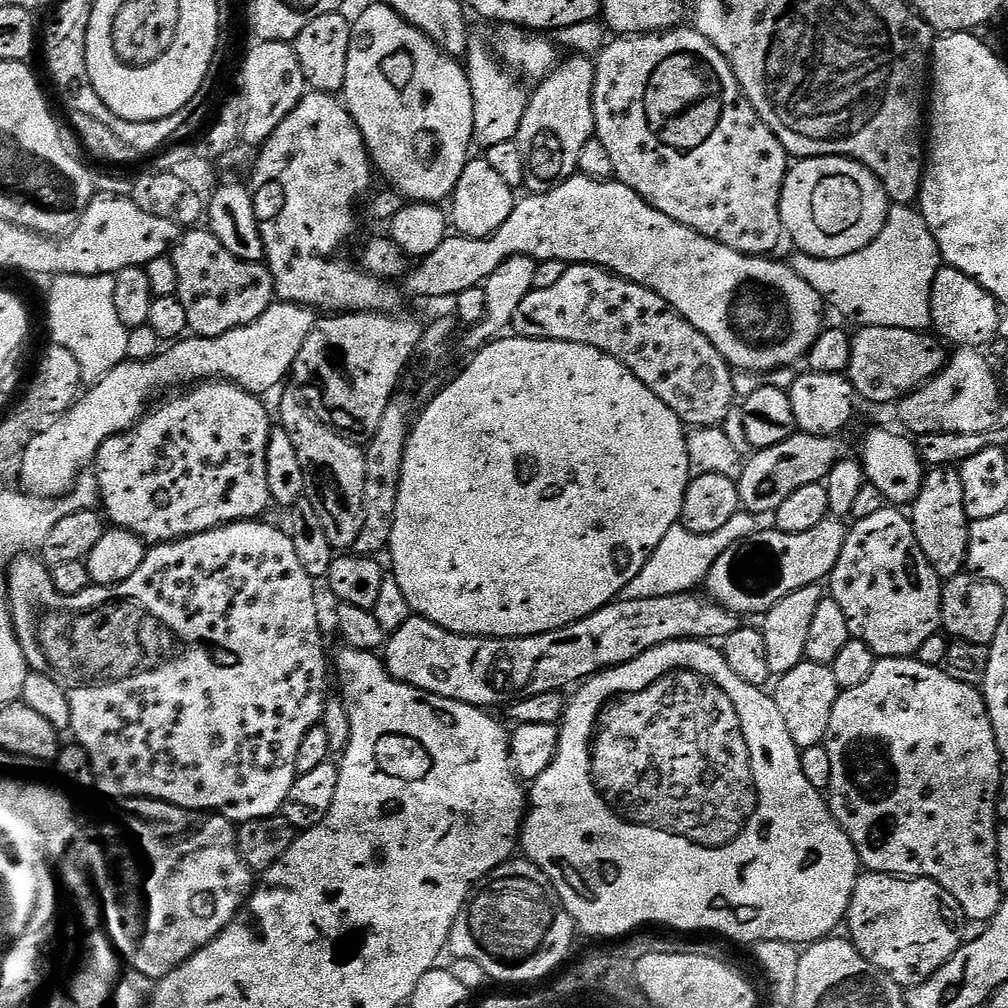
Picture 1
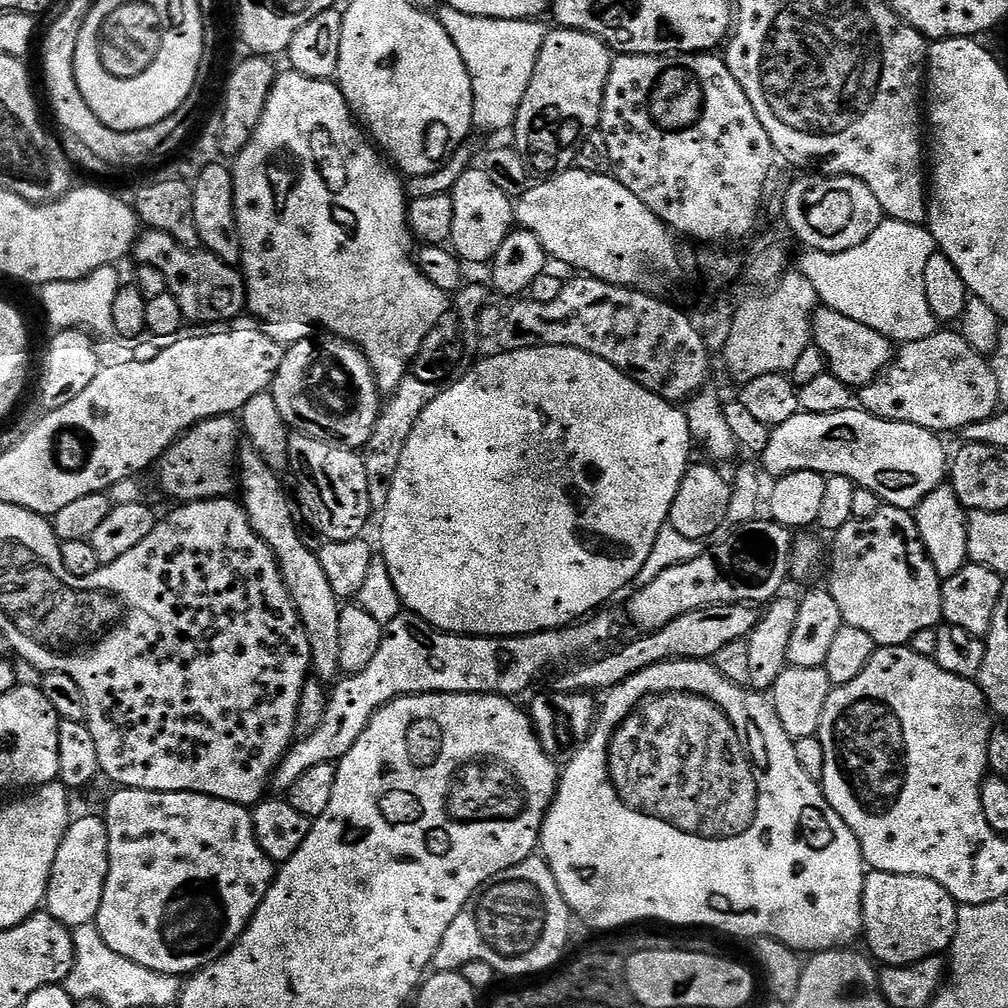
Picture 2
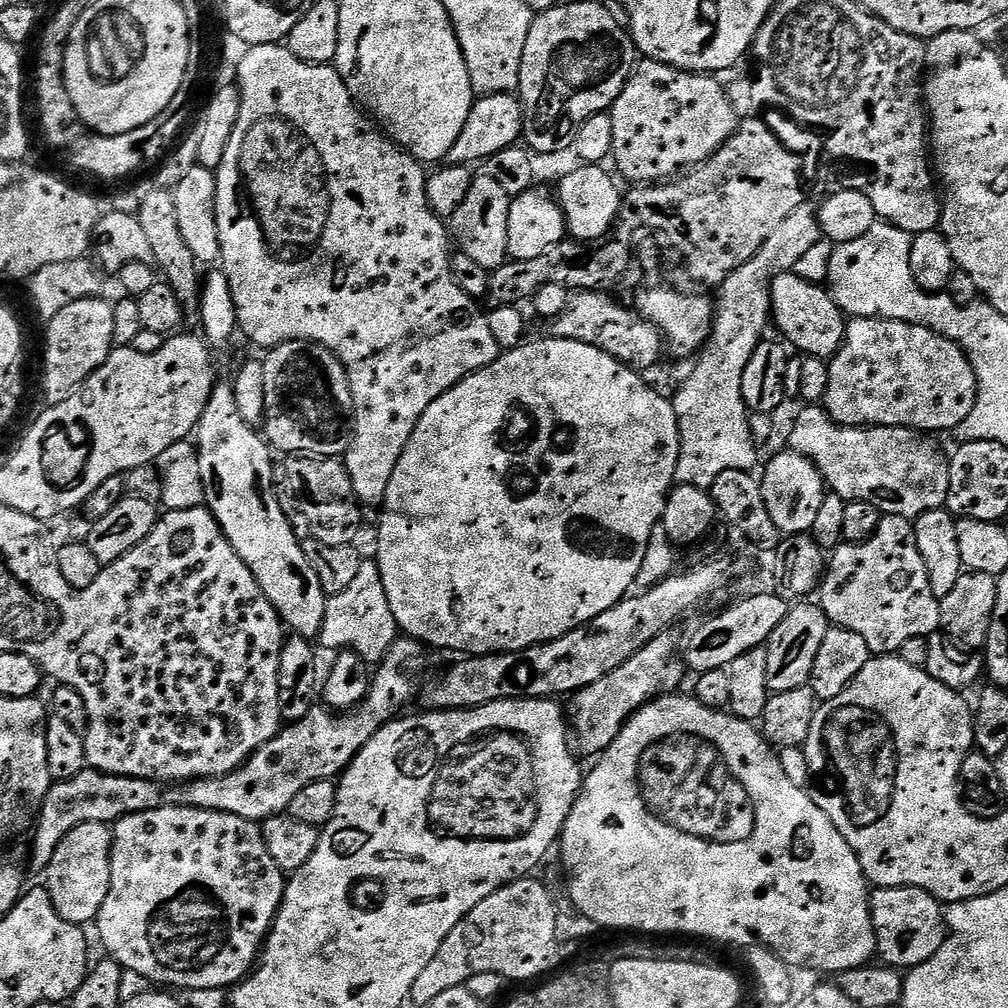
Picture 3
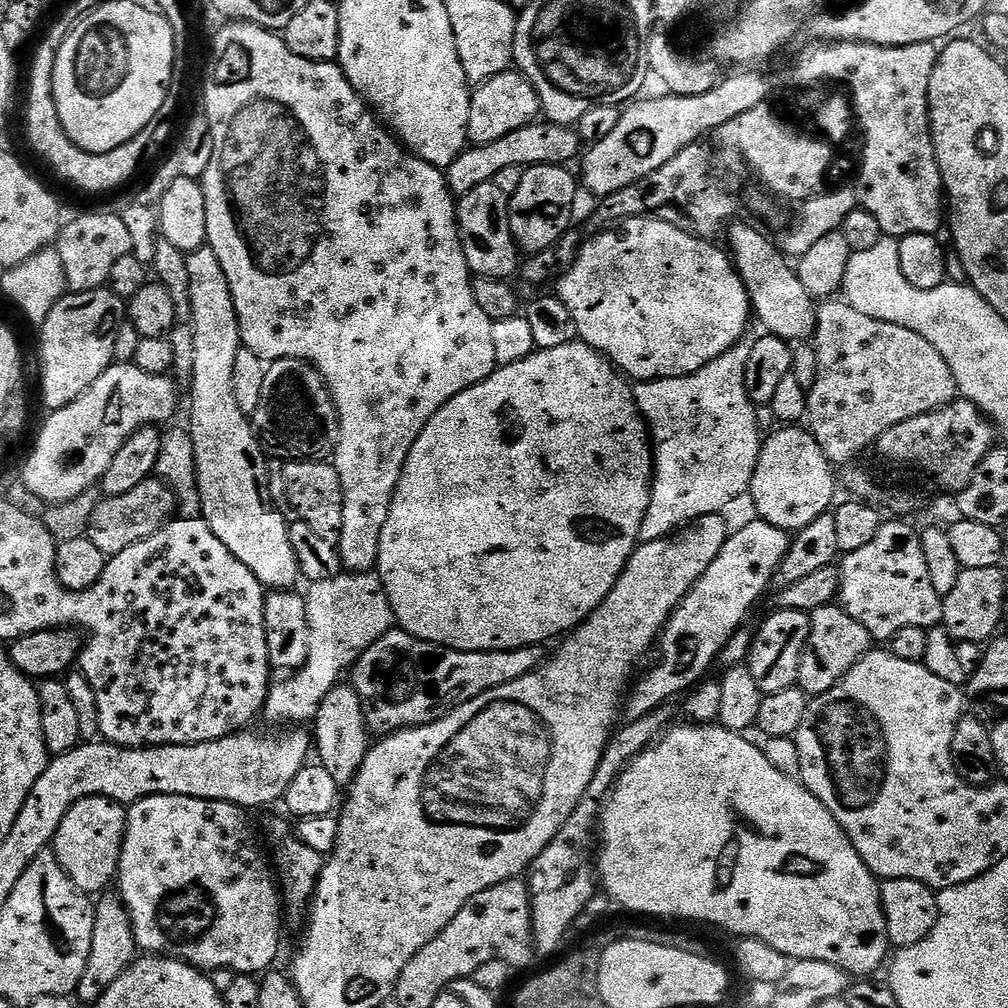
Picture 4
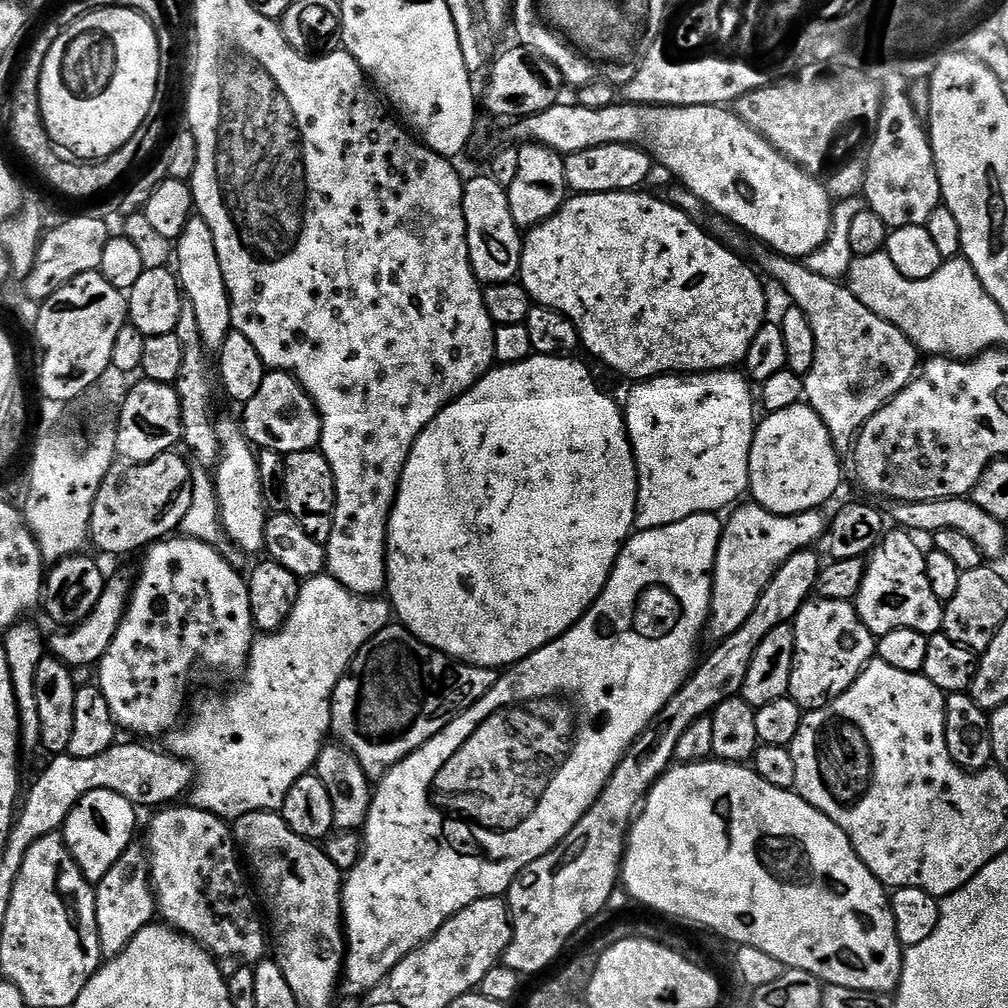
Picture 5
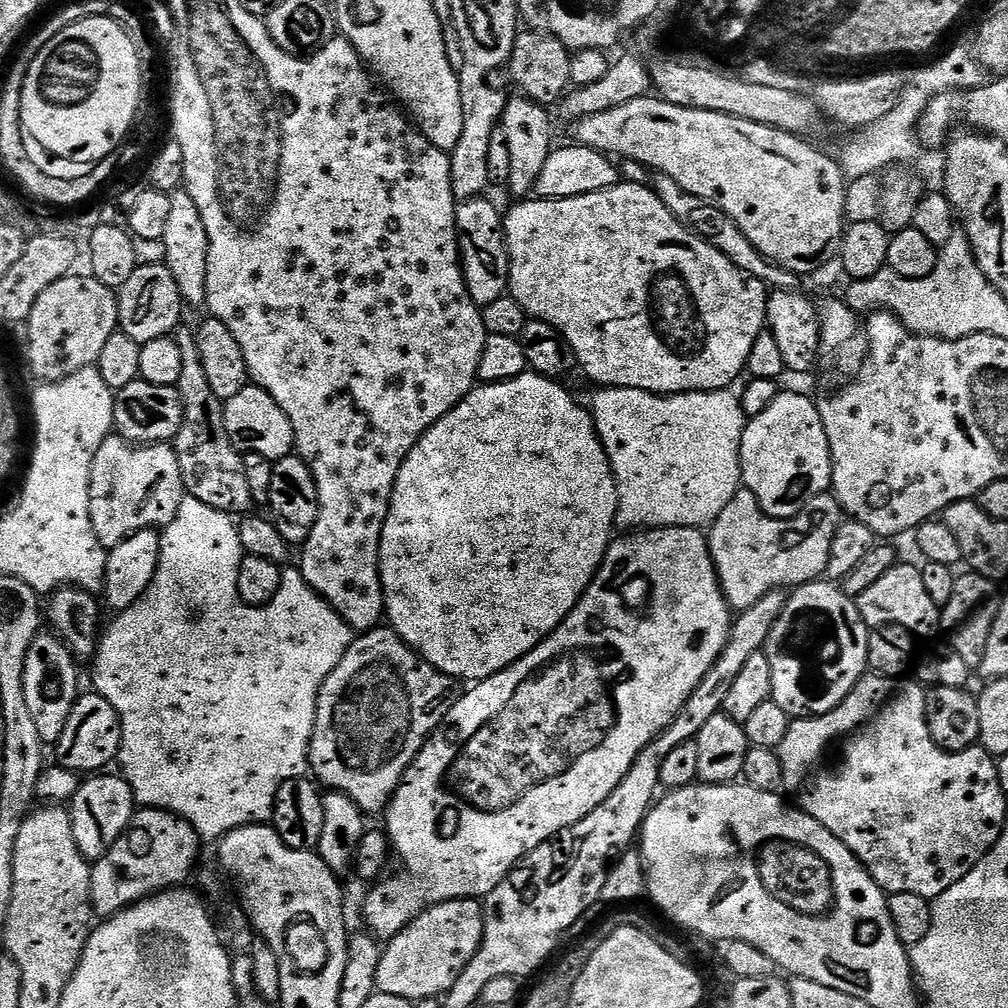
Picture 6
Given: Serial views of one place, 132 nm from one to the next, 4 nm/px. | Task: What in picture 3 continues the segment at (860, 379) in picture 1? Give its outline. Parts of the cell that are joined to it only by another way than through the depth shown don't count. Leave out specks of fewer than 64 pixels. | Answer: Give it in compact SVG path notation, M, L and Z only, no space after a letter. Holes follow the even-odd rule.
M780 273L772 282L772 320L794 350L811 359L832 359L844 343L847 319L831 293L823 286L806 282L795 273Z

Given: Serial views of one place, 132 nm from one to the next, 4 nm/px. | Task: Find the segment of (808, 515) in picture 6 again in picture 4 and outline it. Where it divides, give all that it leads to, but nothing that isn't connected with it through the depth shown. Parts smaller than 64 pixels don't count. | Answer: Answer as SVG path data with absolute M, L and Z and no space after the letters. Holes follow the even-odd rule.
M752 518L752 521L750 521L749 524L742 525L741 528L737 530L737 532L735 529L735 531L729 535L727 542L724 543L722 550L718 554L718 558L714 558L714 562L710 562L710 566L706 570L706 574L702 574L700 581L697 582L695 586L693 586L693 588L688 591L688 597L686 597L686 599L681 602L681 604L676 608L676 611L673 612L667 624L664 625L663 633L658 641L658 652L660 648L660 661L658 661L657 664L649 670L648 676L642 677L643 675L641 675L639 679L635 681L634 687L631 689L630 695L627 697L626 712L627 715L629 712L629 717L631 717L632 720L638 720L643 716L658 710L659 708L665 707L665 705L667 705L669 702L672 702L668 700L674 699L675 696L681 695L680 697L683 697L685 694L691 693L693 689L695 689L697 685L699 685L701 681L707 677L704 675L706 675L707 672L711 670L712 663L714 665L717 663L720 653L724 651L724 647L726 647L726 645L728 645L730 642L730 638L735 634L735 632L741 631L741 629L745 627L744 619L746 619L747 616L751 614L752 607L754 607L755 604L763 598L764 591L766 591L767 588L771 586L772 580L774 584L774 581L777 579L780 570L780 563L783 562L783 560L786 558L786 554L788 553L789 543L789 533L778 527L777 524L771 524L770 522L766 522L765 520L761 520L759 518Z

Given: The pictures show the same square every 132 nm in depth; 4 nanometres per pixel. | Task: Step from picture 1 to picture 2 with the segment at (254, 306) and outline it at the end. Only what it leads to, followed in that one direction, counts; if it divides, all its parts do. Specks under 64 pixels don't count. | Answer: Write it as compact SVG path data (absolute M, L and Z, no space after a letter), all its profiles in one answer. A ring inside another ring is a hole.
M148 228L136 238L134 256L140 264L158 266L166 274L168 291L180 300L185 321L196 326L207 326L235 320L245 311L248 285L239 267L227 264L214 252L193 250L179 244L169 232ZM200 251L200 252L196 252ZM241 311L241 312L240 312Z

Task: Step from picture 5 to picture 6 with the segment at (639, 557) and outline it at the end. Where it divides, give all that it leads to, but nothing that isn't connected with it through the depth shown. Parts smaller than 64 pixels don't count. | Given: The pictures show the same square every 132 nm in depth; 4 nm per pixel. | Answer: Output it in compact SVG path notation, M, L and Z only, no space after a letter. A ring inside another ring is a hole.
M653 528L621 536L624 536L621 540L620 537L613 539L608 545L608 553L600 563L596 577L590 582L590 586L584 591L584 597L576 603L574 610L570 610L567 618L534 650L530 650L530 654L526 654L506 670L473 683L469 687L472 689L465 696L463 693L457 698L444 721L424 741L422 750L405 770L404 779L396 787L396 792L386 809L386 835L391 851L400 855L400 864L404 869L389 880L381 879L372 886L377 888L370 889L368 897L364 900L364 920L377 937L397 936L403 928L410 926L410 922L414 922L414 918L418 918L418 914L422 914L425 908L435 904L451 900L486 898L492 893L494 886L505 880L509 872L525 856L530 855L534 849L562 830L582 822L586 814L598 810L598 806L602 806L602 802L606 802L606 798L610 798L610 794L618 790L622 778L630 774L630 766L634 766L638 754L642 754L642 750L646 750L646 746L650 746L650 742L654 742L654 738L658 738L662 730L666 730L666 726L670 726L670 722L678 718L682 706L686 706L690 694L698 690L710 666L718 662L729 636L732 635L734 612L728 606L724 591L720 589L720 579L716 577L716 564L712 561L708 549L707 535L699 528Z

